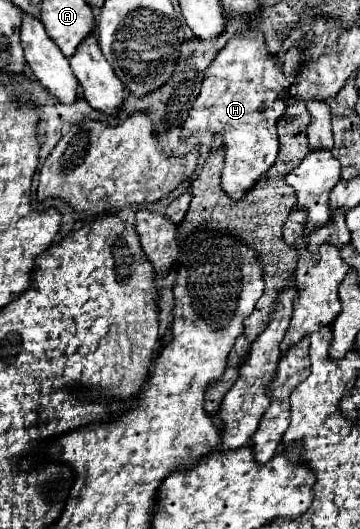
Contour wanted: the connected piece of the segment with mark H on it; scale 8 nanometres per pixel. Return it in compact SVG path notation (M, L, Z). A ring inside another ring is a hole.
M247 28L233 34L205 70L201 92L189 110L189 118L183 122L183 138L189 138L199 130L223 136L221 144L227 150L221 186L235 200L239 200L241 194L247 192L275 162L279 150L277 120L287 106L287 86L291 86L291 78L295 78L301 58L301 46L289 48L285 56L271 54L263 32Z

